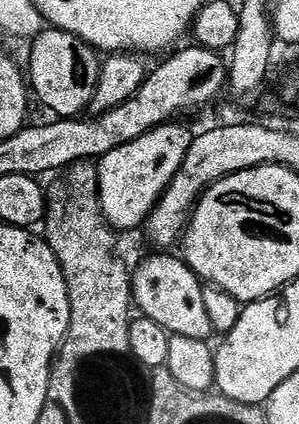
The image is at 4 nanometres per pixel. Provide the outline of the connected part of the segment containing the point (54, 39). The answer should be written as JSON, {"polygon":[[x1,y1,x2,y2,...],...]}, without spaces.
{"polygon":[[45,28,31,39,32,51,28,54,26,78,31,93,49,110,49,115,61,118,78,118,89,109,98,88,98,76,102,65,96,47,86,44,78,36,65,30]]}

